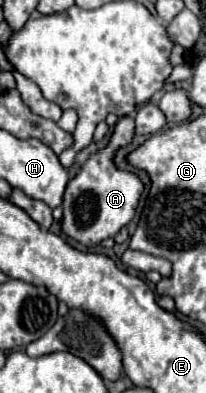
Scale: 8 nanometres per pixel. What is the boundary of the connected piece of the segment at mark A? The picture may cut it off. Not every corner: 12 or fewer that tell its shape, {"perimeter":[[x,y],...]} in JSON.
{"perimeter":[[122,117],[64,193],[62,231],[82,245],[114,237],[144,183],[114,163],[134,141]]}

